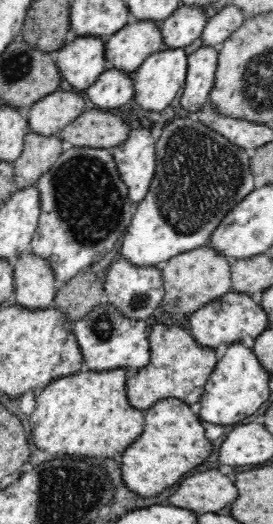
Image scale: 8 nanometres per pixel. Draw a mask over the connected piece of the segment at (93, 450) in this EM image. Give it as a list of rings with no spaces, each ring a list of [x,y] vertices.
[[[86,367],[83,368],[79,373],[73,374],[72,376],[67,376],[64,378],[59,378],[58,380],[52,381],[49,385],[45,386],[36,396],[36,405],[34,411],[29,416],[30,427],[32,431],[30,432],[29,438],[35,443],[35,446],[47,454],[51,454],[53,458],[69,456],[72,458],[113,458],[115,454],[123,454],[129,444],[133,444],[140,434],[143,434],[144,429],[144,412],[145,410],[137,410],[133,408],[128,401],[126,382],[127,377],[130,374],[124,368],[115,368],[115,370],[104,370],[104,372],[99,372],[99,370],[88,370]]]

